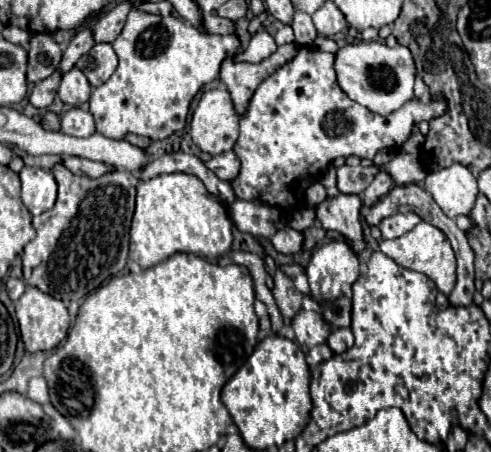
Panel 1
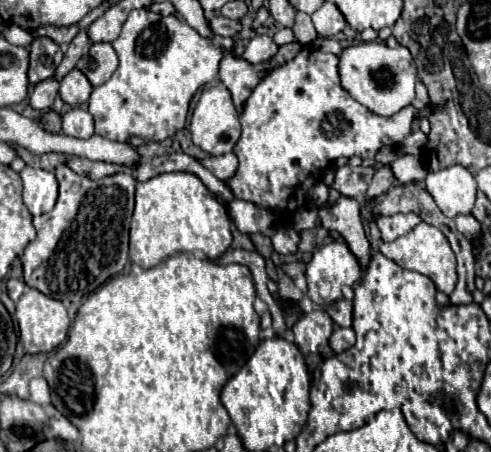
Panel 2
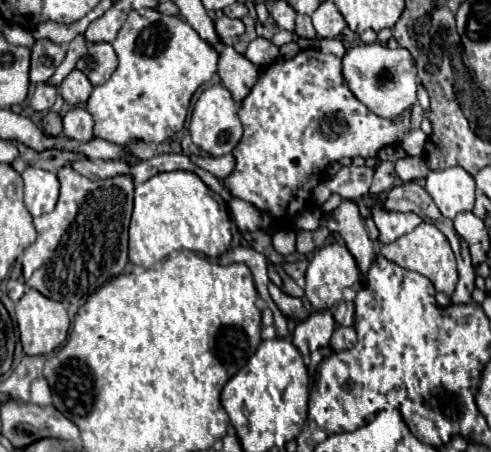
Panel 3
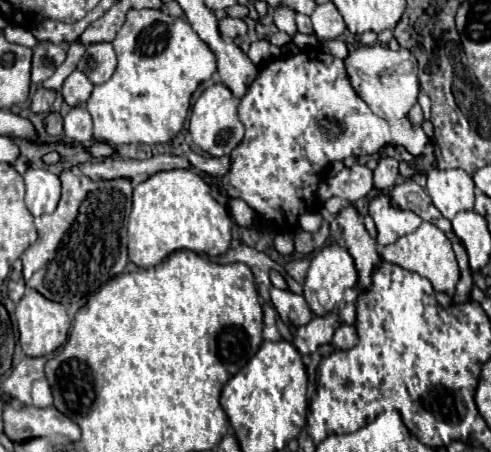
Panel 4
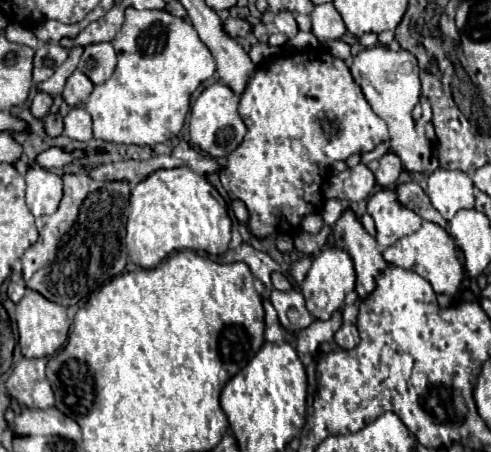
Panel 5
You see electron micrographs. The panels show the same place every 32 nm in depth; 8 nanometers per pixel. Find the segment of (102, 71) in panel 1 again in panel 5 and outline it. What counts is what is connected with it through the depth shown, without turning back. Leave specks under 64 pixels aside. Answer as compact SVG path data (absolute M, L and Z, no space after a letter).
M90 44L84 48L78 70L84 72L94 84L106 82L116 68L116 52L112 44Z

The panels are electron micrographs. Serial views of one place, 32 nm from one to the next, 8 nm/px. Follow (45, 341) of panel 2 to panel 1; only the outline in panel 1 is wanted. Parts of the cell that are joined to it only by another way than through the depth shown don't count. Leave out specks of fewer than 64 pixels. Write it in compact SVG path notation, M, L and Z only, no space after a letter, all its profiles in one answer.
M28 286L18 298L16 316L22 342L28 352L52 350L68 334L70 316L64 302L44 294L34 286Z

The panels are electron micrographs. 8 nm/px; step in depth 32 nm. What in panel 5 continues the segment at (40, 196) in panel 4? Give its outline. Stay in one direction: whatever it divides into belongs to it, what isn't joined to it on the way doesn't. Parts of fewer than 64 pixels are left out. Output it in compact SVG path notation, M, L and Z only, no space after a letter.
M28 168L26 204L34 216L54 214L62 200L62 178L46 168Z

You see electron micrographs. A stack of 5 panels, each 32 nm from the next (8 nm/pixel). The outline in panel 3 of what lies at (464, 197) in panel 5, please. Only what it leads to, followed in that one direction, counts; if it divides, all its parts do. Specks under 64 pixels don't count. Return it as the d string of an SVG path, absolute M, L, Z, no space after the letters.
M460 166L434 170L426 176L426 192L446 218L474 208L474 178Z

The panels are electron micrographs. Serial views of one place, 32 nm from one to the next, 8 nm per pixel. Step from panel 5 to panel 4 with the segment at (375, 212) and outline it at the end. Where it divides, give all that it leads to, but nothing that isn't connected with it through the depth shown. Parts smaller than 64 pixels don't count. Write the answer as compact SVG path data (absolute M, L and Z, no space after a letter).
M378 194L370 202L370 216L376 222L378 228L376 240L380 246L396 242L400 236L414 232L422 224L422 218L416 216L414 212L400 212L398 208L392 208L392 204L388 204L386 194Z

